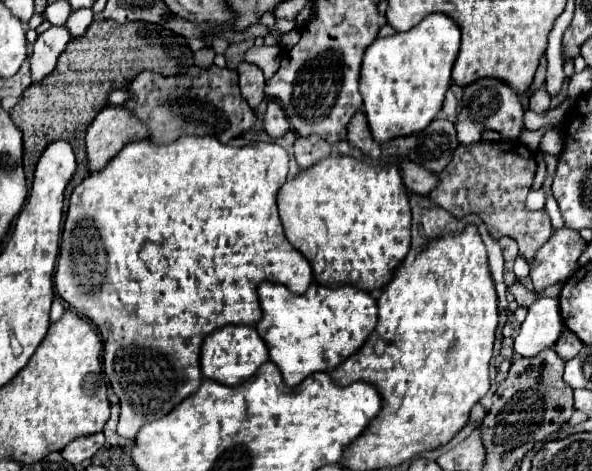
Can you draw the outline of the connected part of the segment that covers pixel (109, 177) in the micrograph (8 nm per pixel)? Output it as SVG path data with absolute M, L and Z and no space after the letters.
M180 136L172 144L156 146L148 138L144 138L138 142L128 142L102 170L90 174L88 178L84 178L82 184L74 188L70 196L68 216L64 222L54 284L58 296L64 302L68 302L68 306L76 310L78 316L96 324L102 336L104 372L114 394L120 400L120 422L118 422L120 436L134 440L134 436L146 422L166 416L176 404L180 404L184 398L188 398L198 390L198 386L202 384L202 374L198 372L198 368L200 368L200 346L204 338L212 334L216 328L222 328L226 324L248 324L248 326L256 324L260 320L260 302L256 296L256 288L264 280L284 284L286 288L290 288L290 292L296 294L304 294L308 290L312 282L312 268L308 260L288 244L276 208L276 194L286 182L286 176L288 176L288 154L278 144L250 142L244 138L236 138L230 140L228 144L222 144L212 136Z

